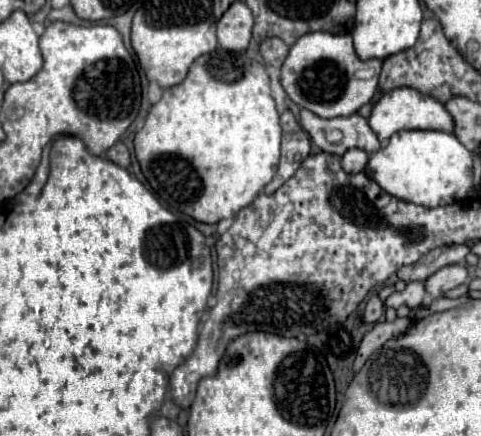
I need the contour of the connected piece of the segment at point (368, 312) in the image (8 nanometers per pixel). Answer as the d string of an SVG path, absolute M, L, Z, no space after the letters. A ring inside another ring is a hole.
M370 296L366 308L364 308L364 322L376 324L384 316L384 302L378 296Z

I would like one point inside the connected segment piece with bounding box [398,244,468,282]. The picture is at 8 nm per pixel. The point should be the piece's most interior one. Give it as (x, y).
(427, 265)

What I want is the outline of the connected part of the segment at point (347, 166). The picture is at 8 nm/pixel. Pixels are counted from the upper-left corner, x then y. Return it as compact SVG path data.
M352 148L342 156L342 168L350 174L352 172L362 172L366 168L366 160L368 160L368 154L364 150Z

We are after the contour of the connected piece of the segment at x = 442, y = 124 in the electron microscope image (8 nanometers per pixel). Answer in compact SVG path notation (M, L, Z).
M396 88L388 94L384 94L378 104L372 108L372 116L368 120L372 130L378 134L380 140L388 140L394 132L400 130L442 130L442 132L454 132L454 118L450 112L446 112L444 104L434 100L432 96L426 96L414 88Z

